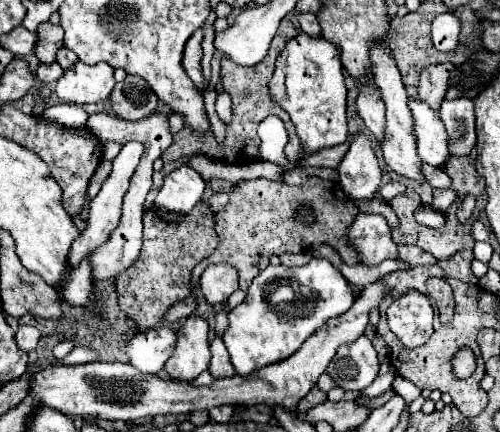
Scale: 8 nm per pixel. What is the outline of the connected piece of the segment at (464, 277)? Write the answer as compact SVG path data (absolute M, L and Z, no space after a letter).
M462 251L462 253L456 253L454 257L450 259L444 259L444 261L438 261L438 265L444 269L444 275L446 277L454 277L467 285L477 285L479 279L472 275L470 271L470 263L472 263L472 251Z

